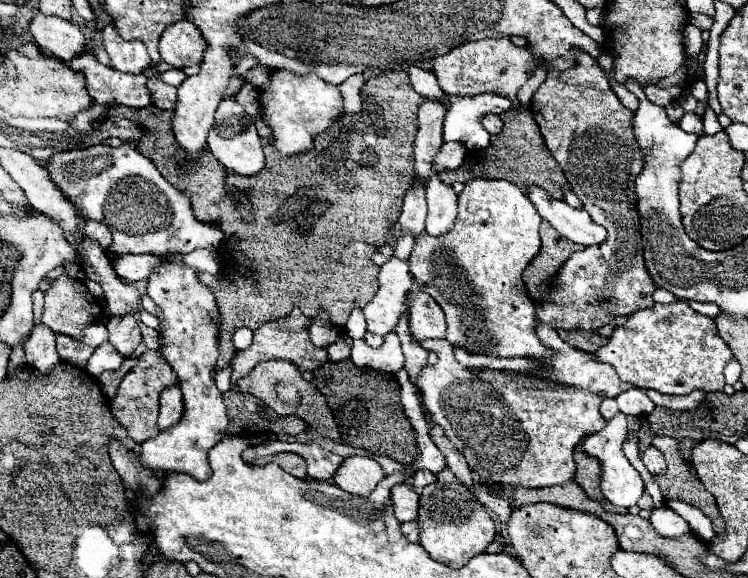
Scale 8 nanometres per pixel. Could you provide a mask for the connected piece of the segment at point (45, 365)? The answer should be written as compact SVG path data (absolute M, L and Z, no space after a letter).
M39 324L31 332L31 338L25 342L25 354L27 354L27 364L37 368L41 374L49 374L55 364L61 362L57 350L55 350L55 334Z

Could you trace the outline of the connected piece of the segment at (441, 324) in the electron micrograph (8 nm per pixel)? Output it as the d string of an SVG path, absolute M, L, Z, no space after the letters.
M413 292L409 306L409 326L415 340L445 338L445 314L439 304L423 292Z

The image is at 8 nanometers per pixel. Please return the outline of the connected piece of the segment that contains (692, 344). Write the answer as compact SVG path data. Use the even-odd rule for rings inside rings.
M677 300L673 304L655 304L653 308L643 308L629 314L627 322L623 326L617 326L609 342L601 346L597 352L593 352L593 356L597 362L613 366L617 374L623 378L623 382L635 384L637 388L657 390L661 394L689 394L699 388L705 392L723 390L725 386L723 368L731 358L731 350L719 336L713 318L701 316L695 310L691 310L687 302Z

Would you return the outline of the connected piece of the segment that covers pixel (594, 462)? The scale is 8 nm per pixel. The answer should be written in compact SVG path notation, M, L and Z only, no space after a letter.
M583 442L577 444L575 448L575 462L577 462L577 476L575 480L579 482L579 486L585 490L585 494L593 500L597 500L605 510L617 512L619 506L613 506L611 502L607 502L607 498L603 498L601 492L601 462L595 456L587 456L583 452Z

